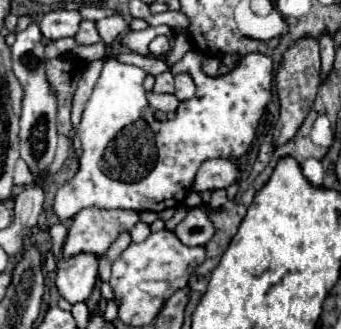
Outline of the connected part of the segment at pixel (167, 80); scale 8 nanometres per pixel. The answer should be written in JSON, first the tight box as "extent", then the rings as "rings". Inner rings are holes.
{"extent":[153,71,173,93],"rings":[[[165,71],[161,75],[155,77],[155,87],[153,87],[155,93],[173,93],[173,75],[171,71]]]}

